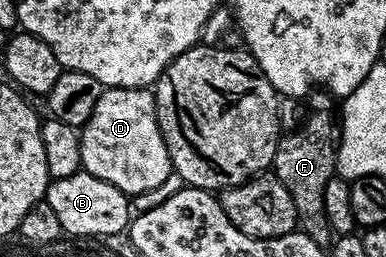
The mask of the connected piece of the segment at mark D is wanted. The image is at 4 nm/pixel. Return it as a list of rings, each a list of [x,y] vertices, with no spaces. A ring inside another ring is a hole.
[[[116,86],[104,89],[93,116],[81,128],[83,170],[113,184],[121,193],[134,196],[157,188],[172,174],[165,140],[155,115],[155,96],[150,89]]]

